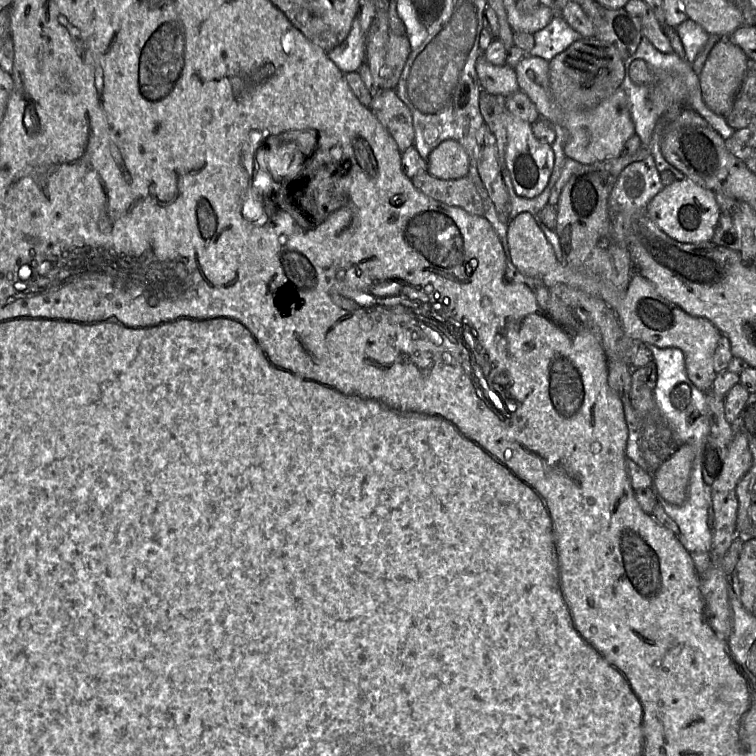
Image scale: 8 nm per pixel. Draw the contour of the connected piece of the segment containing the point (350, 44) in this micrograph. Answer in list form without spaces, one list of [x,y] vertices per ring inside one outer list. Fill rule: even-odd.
[[[356,16],[345,40],[327,52],[327,56],[342,73],[357,72],[365,62],[366,33],[362,31]]]

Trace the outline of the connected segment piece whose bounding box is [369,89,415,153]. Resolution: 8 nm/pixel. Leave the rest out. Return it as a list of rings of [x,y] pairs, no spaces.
[[[379,89],[371,97],[369,108],[393,137],[401,153],[414,146],[412,115],[395,89]]]

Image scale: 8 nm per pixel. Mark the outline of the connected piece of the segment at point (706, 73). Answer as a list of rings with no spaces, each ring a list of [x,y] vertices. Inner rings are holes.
[[[728,38],[714,45],[699,74],[703,101],[712,112],[723,117],[730,112],[751,64],[744,51]]]

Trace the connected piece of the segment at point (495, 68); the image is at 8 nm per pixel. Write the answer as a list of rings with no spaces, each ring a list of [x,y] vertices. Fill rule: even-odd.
[[[482,50],[475,68],[481,88],[486,92],[504,98],[519,90],[514,68],[506,64],[491,64],[484,57]]]

